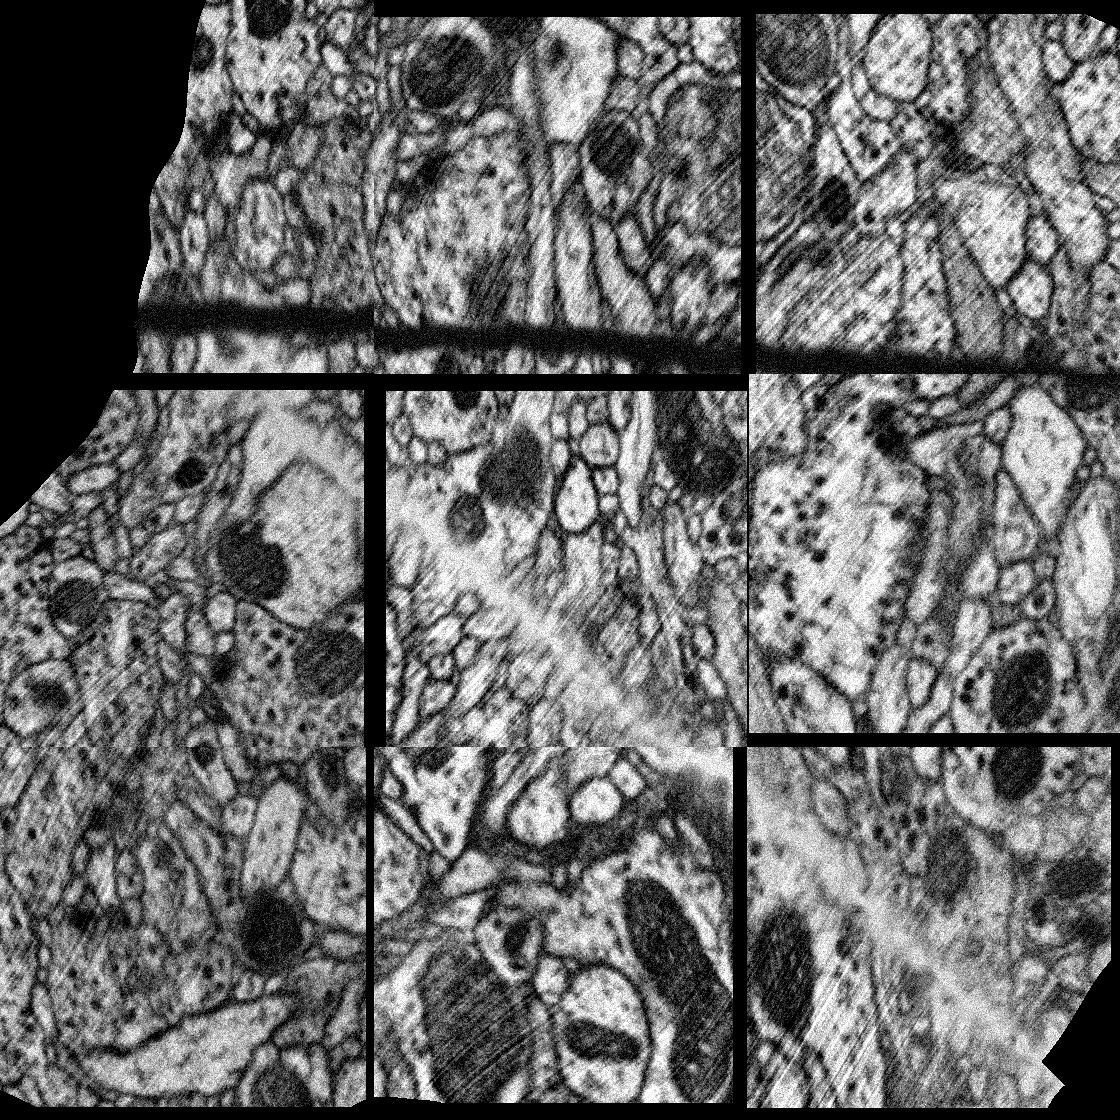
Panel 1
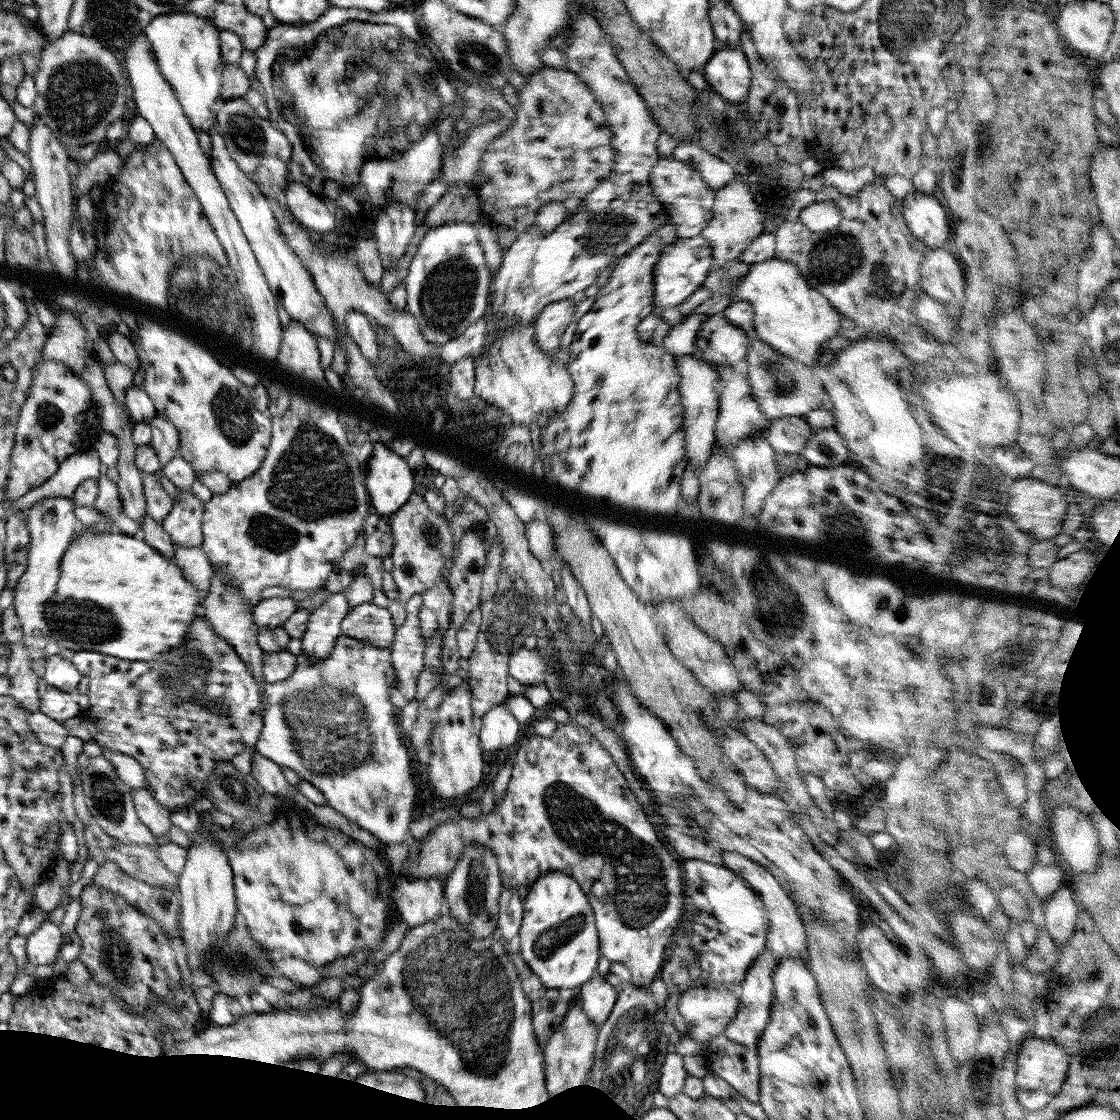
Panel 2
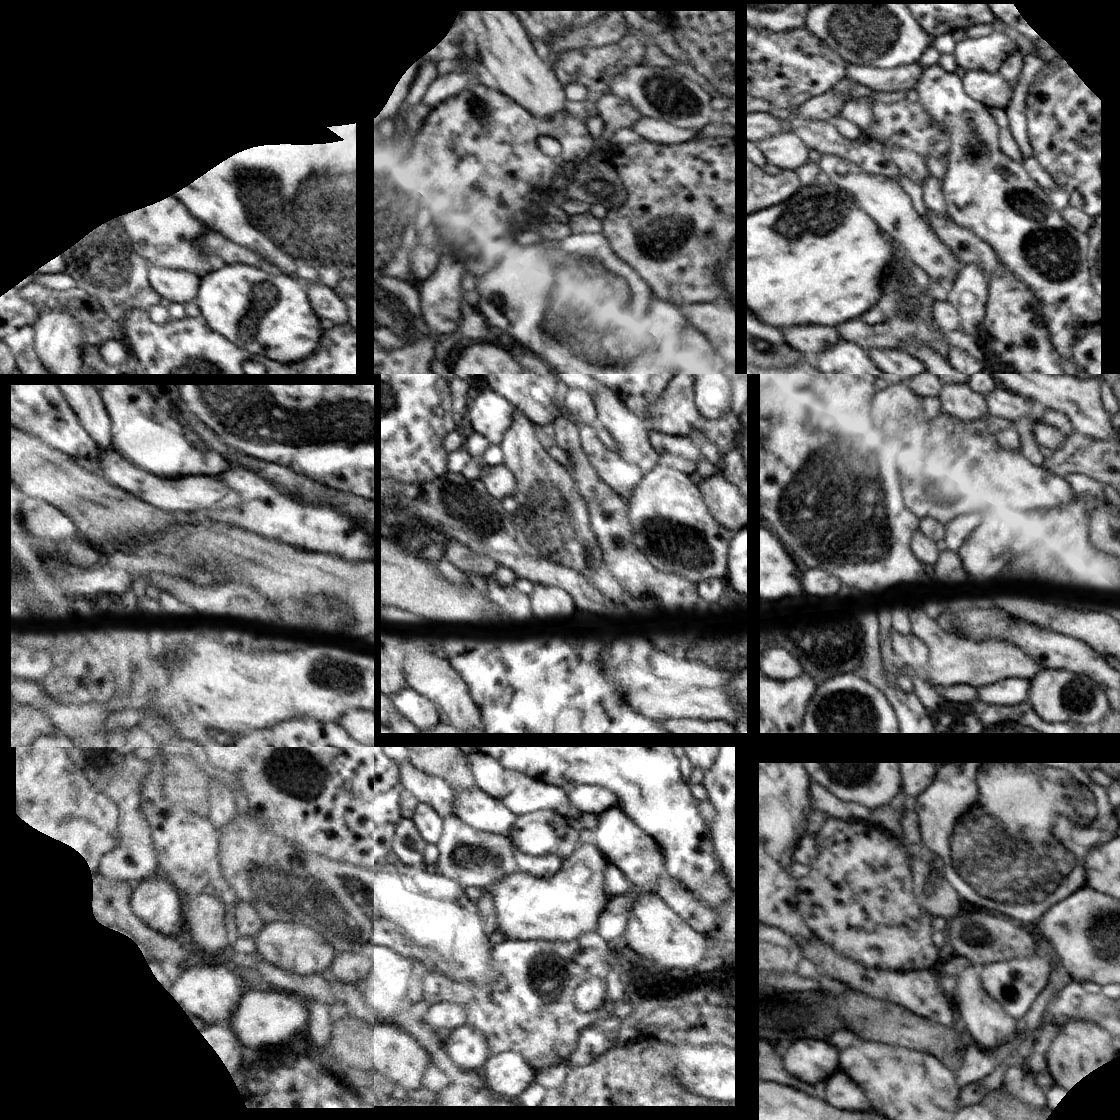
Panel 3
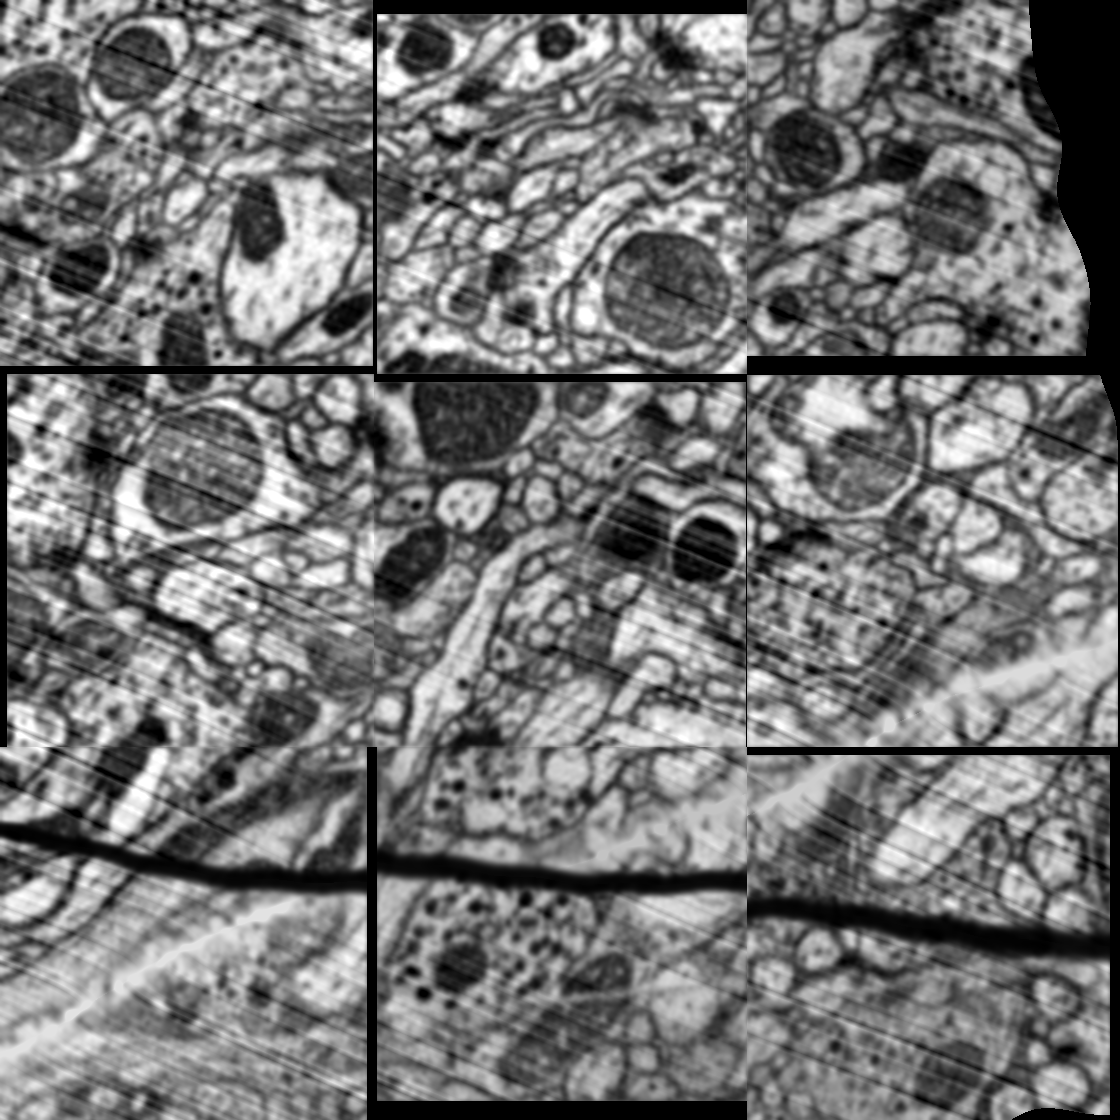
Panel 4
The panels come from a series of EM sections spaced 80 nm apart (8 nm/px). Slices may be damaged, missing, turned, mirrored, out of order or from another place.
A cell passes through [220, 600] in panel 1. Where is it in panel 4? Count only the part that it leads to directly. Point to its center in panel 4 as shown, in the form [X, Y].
[182, 202]

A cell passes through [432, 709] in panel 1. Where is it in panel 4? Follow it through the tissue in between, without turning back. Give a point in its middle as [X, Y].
[272, 392]

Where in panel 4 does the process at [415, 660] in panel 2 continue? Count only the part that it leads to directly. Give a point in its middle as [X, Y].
[324, 543]

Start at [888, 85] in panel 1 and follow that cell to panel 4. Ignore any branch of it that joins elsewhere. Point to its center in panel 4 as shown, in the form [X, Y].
[1091, 498]

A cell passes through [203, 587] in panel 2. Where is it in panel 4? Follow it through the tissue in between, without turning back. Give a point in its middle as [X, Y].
[366, 266]

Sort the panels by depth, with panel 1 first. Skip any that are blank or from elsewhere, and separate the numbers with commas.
1, 2, 3, 4

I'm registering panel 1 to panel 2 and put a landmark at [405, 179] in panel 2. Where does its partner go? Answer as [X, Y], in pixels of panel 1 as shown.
[718, 272]

